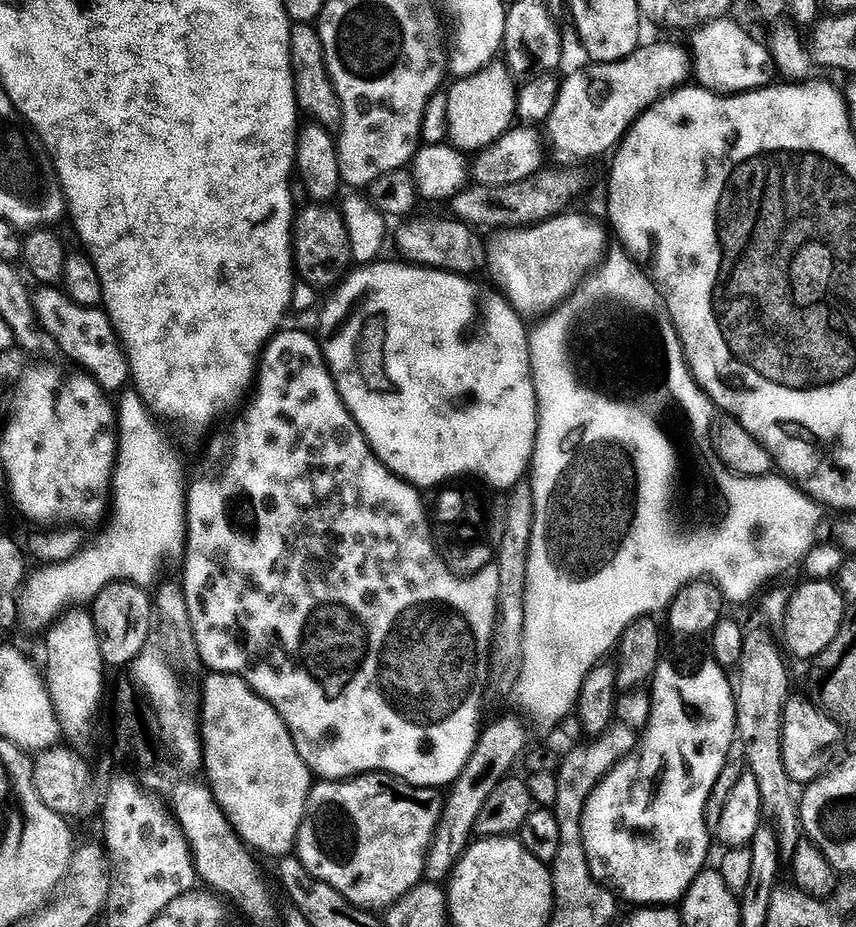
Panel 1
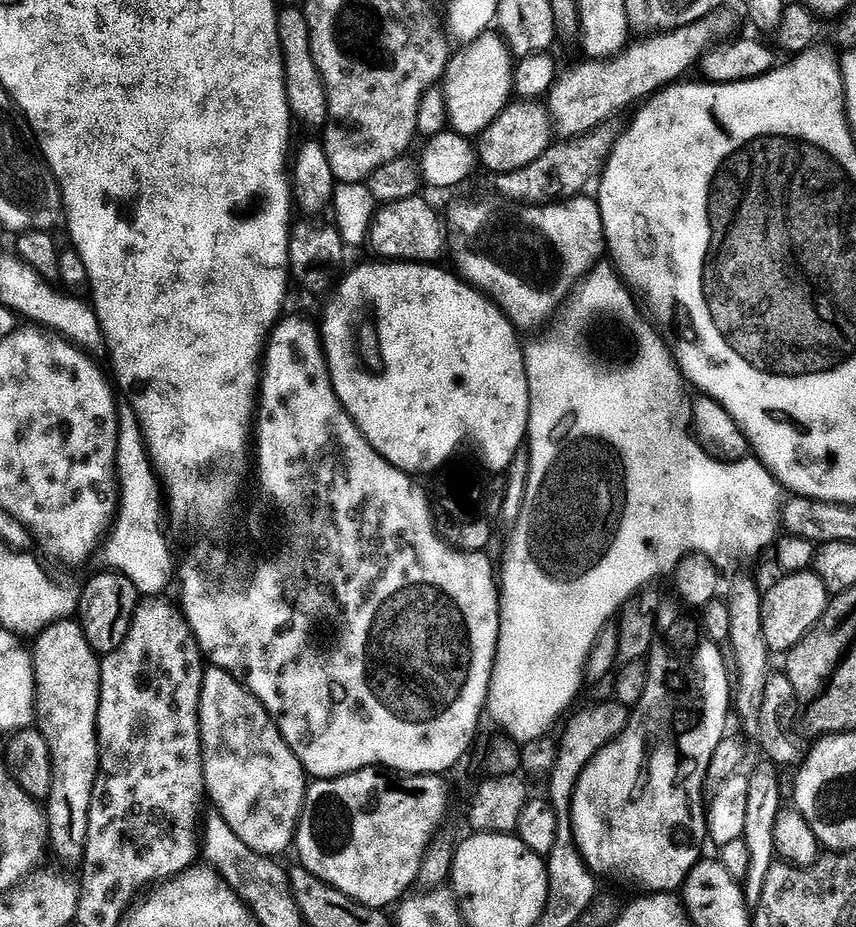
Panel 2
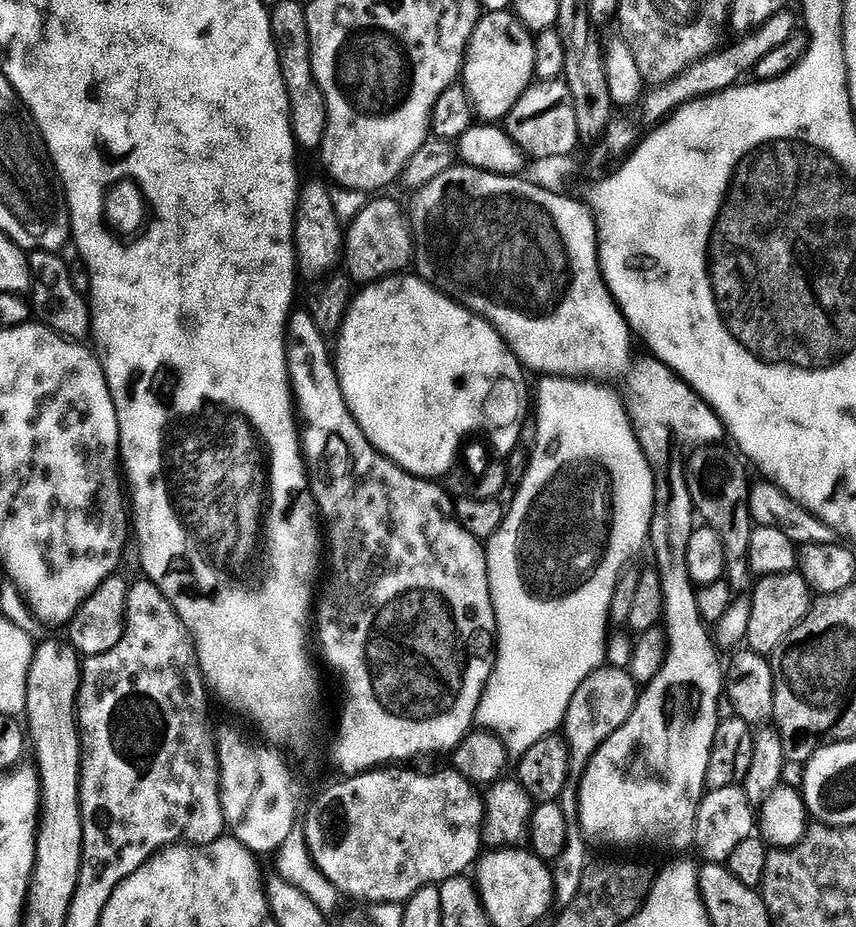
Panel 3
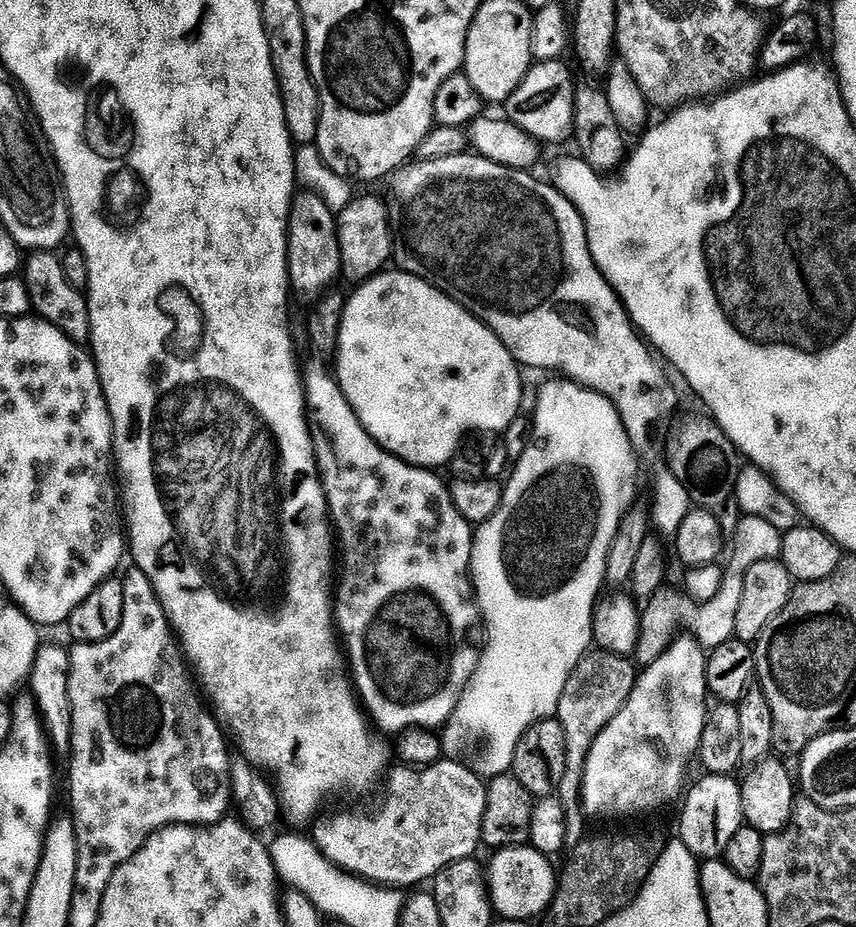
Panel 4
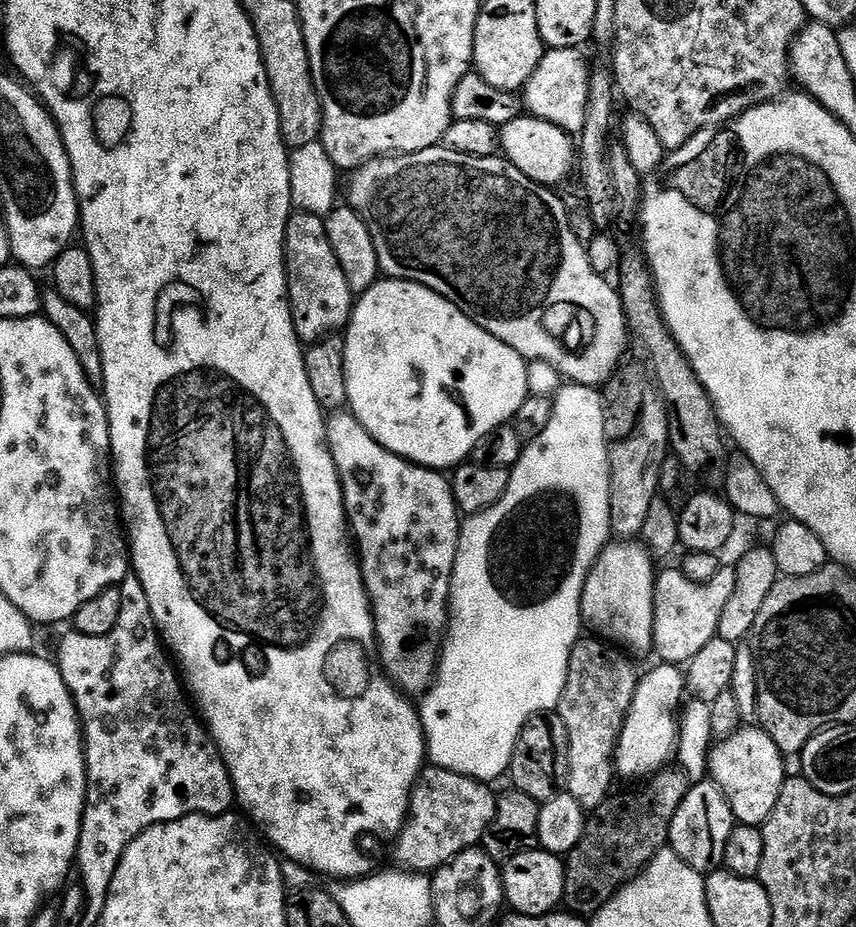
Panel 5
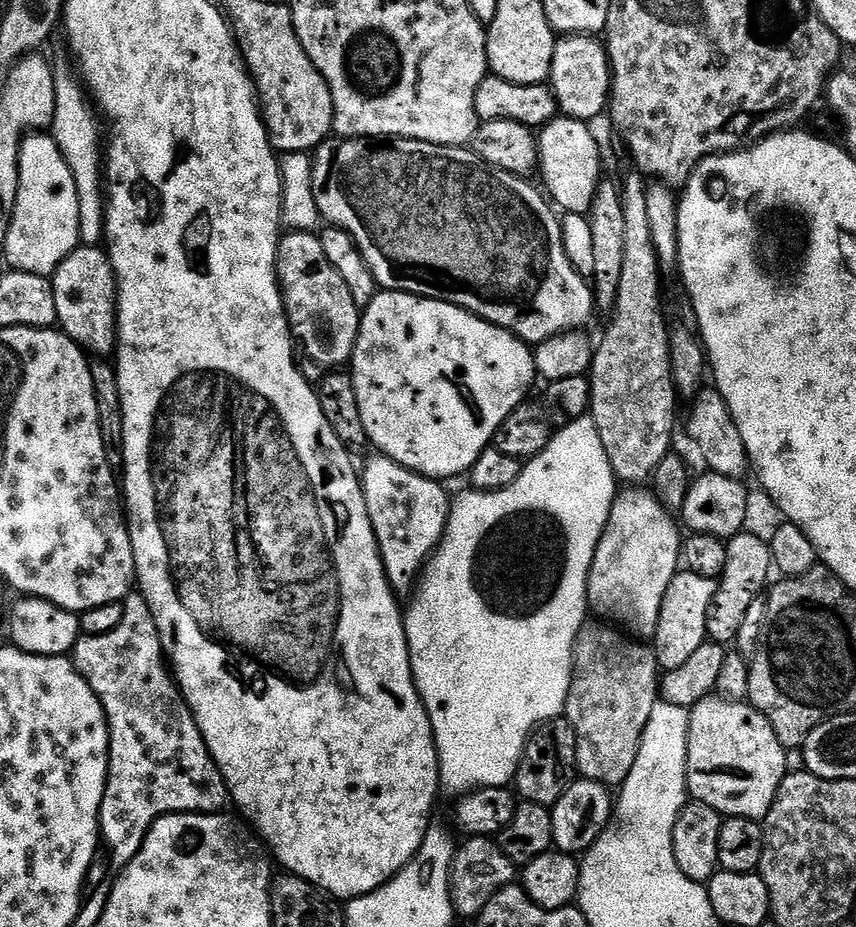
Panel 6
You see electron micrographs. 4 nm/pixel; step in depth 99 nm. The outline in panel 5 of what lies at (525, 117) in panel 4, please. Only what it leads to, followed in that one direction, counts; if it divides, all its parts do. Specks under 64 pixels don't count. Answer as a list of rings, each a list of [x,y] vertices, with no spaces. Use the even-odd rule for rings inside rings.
[[[577,47],[547,49],[522,90],[522,104],[529,115],[558,125],[569,134],[581,133],[589,100],[590,68],[580,53]]]

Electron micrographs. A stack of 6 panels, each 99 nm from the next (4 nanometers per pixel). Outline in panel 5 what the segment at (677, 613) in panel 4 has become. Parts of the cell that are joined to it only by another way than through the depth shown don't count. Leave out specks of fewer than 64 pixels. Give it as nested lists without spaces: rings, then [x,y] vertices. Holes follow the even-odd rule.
[[[721,563],[720,569],[708,581],[691,580],[679,567],[661,571],[654,590],[654,642],[655,655],[663,663],[683,665],[694,658],[708,642],[718,636],[718,622],[730,594],[734,594],[736,569],[731,563]]]

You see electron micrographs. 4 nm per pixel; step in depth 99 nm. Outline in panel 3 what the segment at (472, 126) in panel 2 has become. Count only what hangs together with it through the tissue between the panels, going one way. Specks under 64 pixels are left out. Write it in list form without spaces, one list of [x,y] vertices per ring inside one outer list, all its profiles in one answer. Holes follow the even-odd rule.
[[[487,11],[481,15],[472,32],[460,75],[465,95],[469,103],[474,104],[479,119],[503,121],[519,97],[531,86],[535,77],[534,43],[533,35],[511,11]]]

